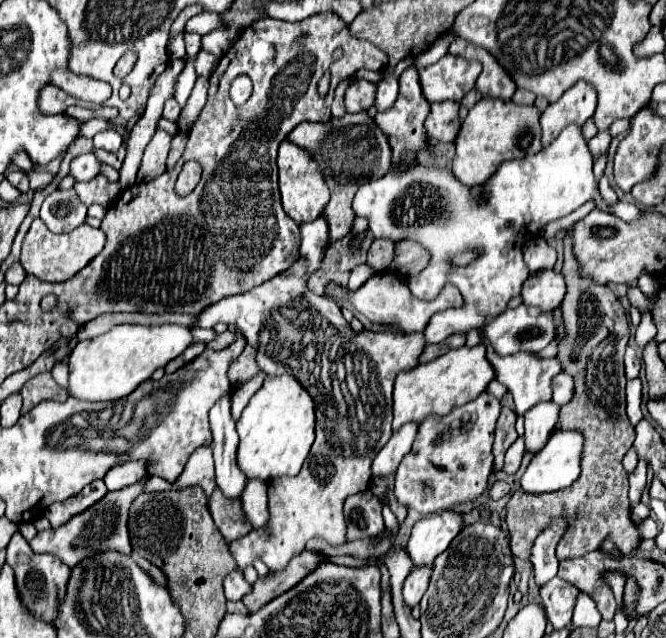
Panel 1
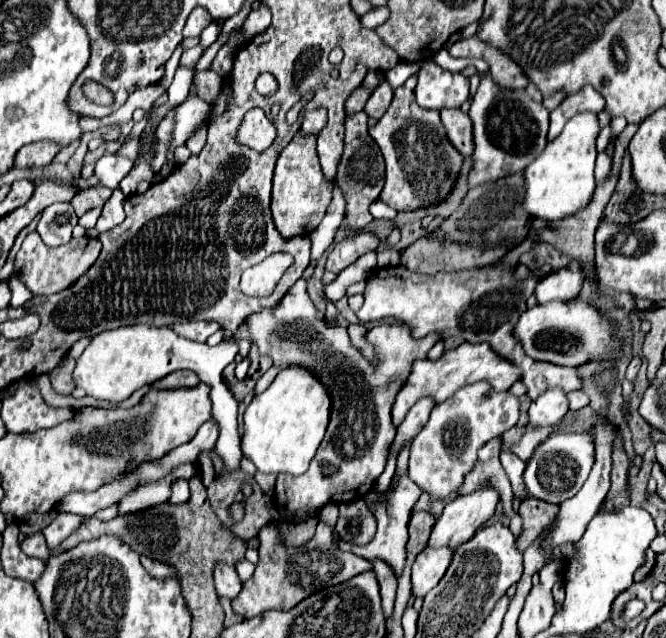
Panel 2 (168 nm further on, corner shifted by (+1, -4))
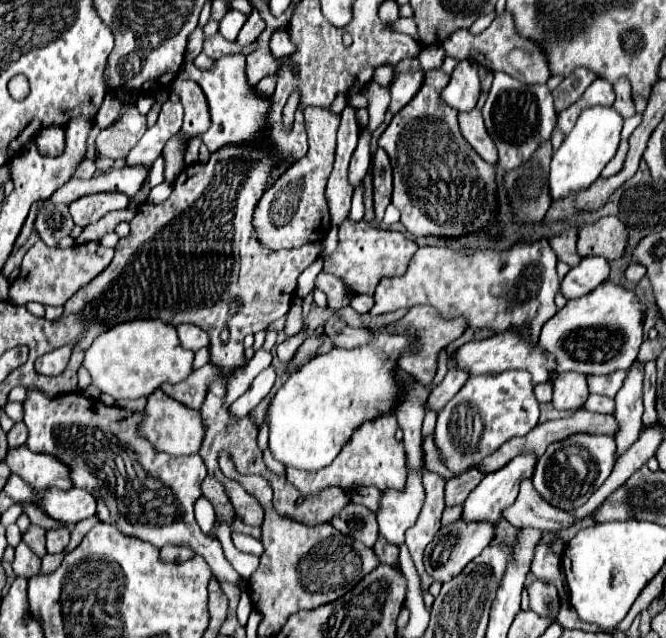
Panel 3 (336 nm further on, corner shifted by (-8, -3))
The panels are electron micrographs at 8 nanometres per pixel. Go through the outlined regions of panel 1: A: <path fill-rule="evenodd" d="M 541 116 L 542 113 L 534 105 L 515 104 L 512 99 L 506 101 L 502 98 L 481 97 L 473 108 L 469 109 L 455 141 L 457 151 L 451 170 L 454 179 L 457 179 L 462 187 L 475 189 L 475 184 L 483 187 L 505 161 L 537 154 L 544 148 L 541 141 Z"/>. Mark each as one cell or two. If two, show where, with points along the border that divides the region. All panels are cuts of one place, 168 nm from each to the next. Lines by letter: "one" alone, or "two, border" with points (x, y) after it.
A: one

